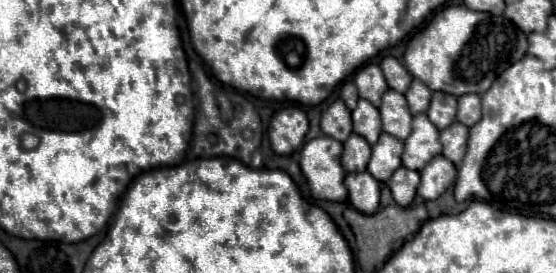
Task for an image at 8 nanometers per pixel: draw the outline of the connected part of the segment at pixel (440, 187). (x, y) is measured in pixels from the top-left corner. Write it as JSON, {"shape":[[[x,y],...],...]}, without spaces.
{"shape":[[[444,156],[432,158],[420,172],[422,180],[418,186],[418,194],[424,200],[436,200],[456,180],[456,172],[458,172],[456,166],[448,158]]]}

